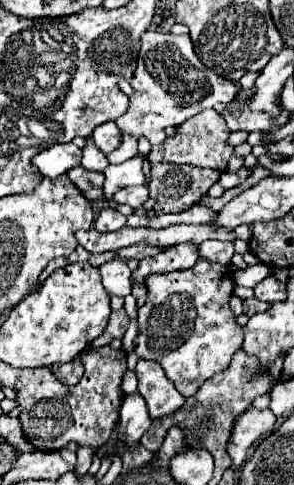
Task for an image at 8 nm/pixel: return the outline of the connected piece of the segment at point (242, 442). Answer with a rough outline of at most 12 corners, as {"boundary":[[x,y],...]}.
{"boundary":[[248,408],[234,420],[226,444],[234,468],[252,442],[274,426],[272,410]]}

